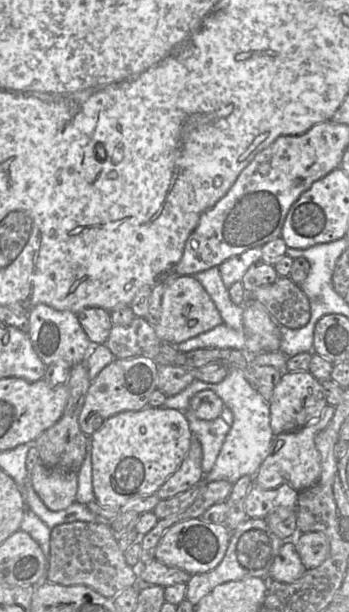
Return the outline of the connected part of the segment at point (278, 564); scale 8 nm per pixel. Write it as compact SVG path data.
M283 540L279 553L275 557L269 576L277 581L292 583L302 577L306 567L302 563L292 540Z

